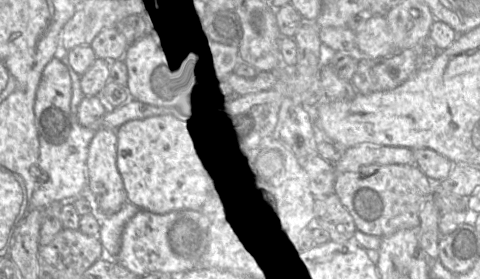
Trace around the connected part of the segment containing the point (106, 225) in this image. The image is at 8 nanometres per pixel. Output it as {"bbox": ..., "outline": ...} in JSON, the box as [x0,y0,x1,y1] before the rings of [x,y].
{"bbox":[99,202,140,258],"outline":[[[125,202],[119,211],[110,215],[101,216],[101,228],[99,240],[104,249],[104,254],[110,258],[115,258],[121,242],[121,235],[127,222],[140,209],[130,202]]]}

